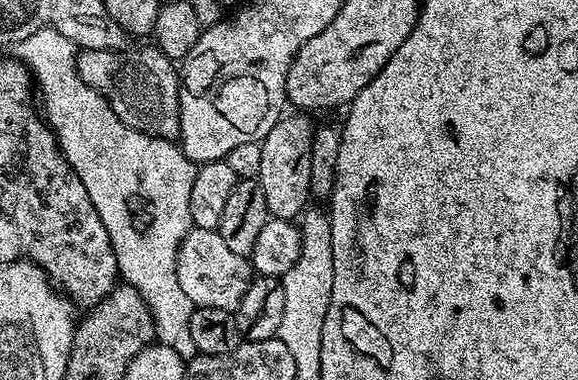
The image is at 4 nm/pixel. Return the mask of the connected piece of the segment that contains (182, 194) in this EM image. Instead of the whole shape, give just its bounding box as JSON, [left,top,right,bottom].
[16,28,198,360]

